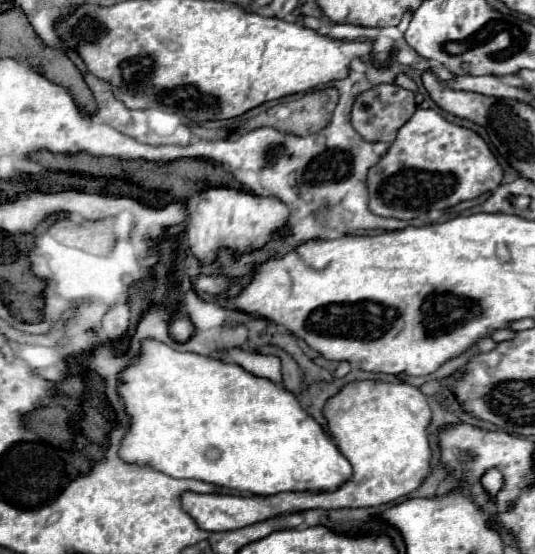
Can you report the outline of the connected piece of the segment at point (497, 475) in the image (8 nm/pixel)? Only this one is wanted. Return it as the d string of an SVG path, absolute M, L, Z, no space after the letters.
M493 468L493 470L487 470L487 472L481 476L479 482L481 482L485 494L489 496L489 500L495 502L495 496L497 496L497 492L499 492L501 486L503 486L503 474L501 474L497 468Z

